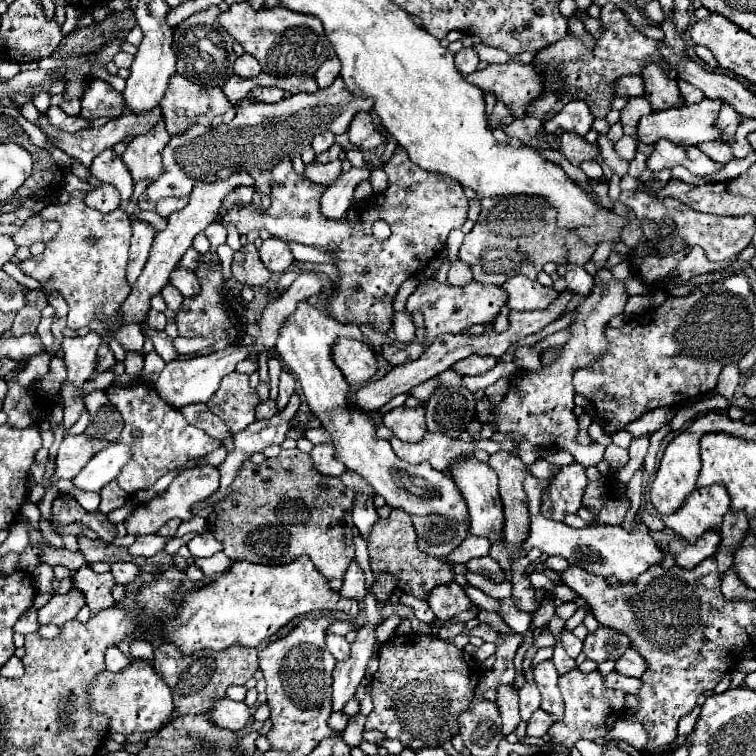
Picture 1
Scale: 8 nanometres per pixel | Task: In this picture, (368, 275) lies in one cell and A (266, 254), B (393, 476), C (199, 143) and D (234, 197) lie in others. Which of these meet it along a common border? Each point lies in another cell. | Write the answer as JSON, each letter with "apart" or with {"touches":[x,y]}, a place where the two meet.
{"A":{"touches":[280,238]},"B":{"touches":[339,321]},"C":{"touches":[273,168]},"D":{"touches":[234,206]}}

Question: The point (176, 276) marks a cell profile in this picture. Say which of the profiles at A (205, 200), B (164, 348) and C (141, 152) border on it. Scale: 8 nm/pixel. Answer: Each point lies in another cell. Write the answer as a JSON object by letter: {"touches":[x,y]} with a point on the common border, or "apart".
{"A":{"touches":[170,272]},"B":"apart","C":"apart"}

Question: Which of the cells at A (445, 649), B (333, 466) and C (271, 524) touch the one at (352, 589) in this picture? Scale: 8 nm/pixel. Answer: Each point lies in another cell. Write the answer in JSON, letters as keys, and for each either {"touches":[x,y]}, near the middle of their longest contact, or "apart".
{"A":"apart","B":"apart","C":{"touches":[347,567]}}

